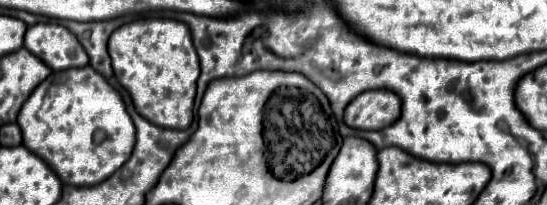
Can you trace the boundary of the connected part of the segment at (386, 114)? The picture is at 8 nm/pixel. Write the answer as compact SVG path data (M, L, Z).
M385 88L359 94L345 110L345 122L359 130L381 130L401 116L401 98Z

